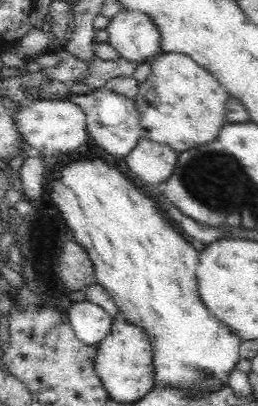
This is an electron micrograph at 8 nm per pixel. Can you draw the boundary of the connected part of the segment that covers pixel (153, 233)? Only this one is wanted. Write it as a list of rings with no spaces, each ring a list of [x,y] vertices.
[[[67,155],[53,166],[45,163],[45,169],[52,177],[55,176],[51,182],[47,180],[45,183],[49,188],[51,203],[71,229],[74,241],[88,254],[94,282],[109,291],[109,296],[123,312],[127,322],[149,334],[156,373],[154,384],[184,390],[205,390],[227,382],[229,373],[239,360],[241,339],[210,314],[199,296],[196,268],[200,252],[163,217],[157,208],[156,198],[141,193],[139,184],[134,183],[129,174],[123,174],[117,166],[109,164],[102,157],[65,157]]]

